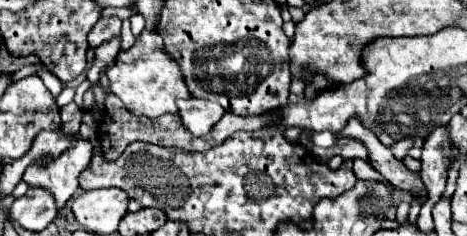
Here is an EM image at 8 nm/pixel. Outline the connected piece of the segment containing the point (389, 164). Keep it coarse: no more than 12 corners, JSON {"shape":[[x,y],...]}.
{"shape":[[357,119],[337,137],[355,137],[369,149],[371,165],[393,187],[425,193],[419,171],[409,171]]}

